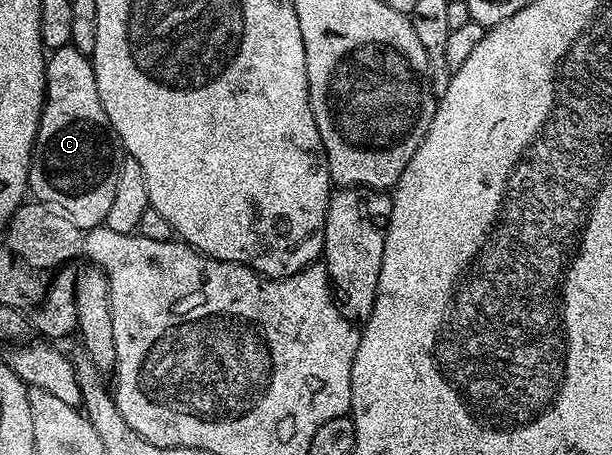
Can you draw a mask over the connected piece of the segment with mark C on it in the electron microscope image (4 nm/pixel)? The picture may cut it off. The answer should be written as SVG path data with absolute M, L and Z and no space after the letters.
M72 44L50 50L45 71L43 114L37 127L35 149L31 153L31 170L27 176L30 196L36 202L64 213L78 229L96 229L106 222L109 207L113 204L120 160L119 138L109 123L109 115L105 115L105 107L101 107L101 95L97 95L95 66L90 56L77 51Z

